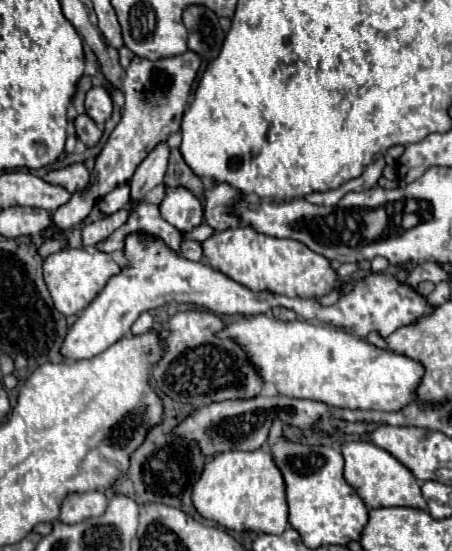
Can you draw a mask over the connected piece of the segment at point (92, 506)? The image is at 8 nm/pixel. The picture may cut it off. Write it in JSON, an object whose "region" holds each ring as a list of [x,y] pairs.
{"region":[[[100,491],[68,495],[62,503],[60,521],[66,521],[66,525],[74,525],[78,521],[84,521],[86,517],[100,517],[106,511],[106,505],[108,499]]]}

